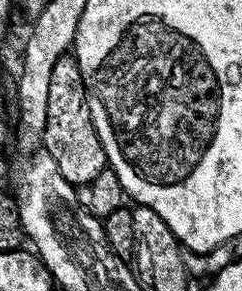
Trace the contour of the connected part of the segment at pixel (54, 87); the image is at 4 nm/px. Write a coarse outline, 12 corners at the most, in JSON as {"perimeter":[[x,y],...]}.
{"perimeter":[[52,68],[41,145],[75,188],[107,169],[84,76]]}

